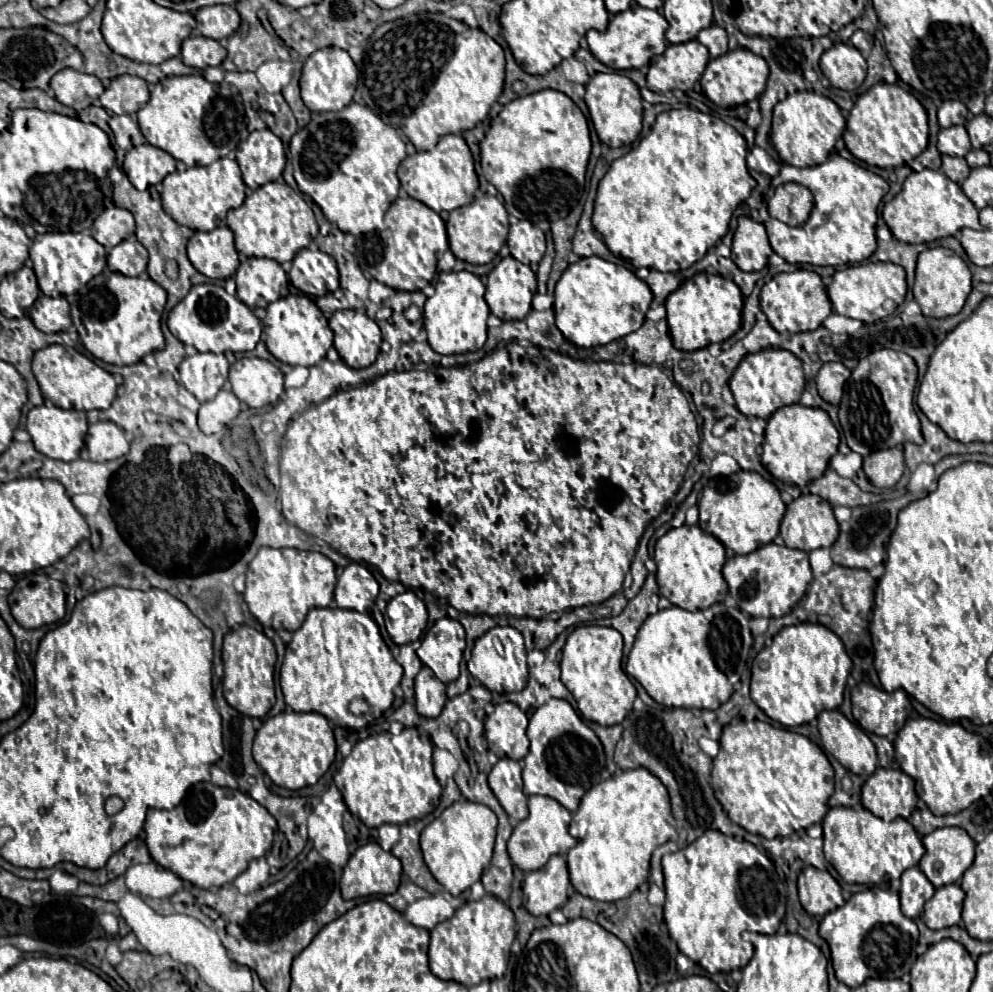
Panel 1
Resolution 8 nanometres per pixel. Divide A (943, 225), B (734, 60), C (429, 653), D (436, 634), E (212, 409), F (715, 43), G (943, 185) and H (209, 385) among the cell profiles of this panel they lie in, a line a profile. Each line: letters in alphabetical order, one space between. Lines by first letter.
A G
B
C D
E
F
H

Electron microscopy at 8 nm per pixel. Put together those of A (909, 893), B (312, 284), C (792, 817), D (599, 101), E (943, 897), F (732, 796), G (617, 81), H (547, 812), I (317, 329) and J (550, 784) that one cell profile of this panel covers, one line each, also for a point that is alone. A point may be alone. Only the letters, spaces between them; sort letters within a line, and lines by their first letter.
A
B
C F
D G
E
H
I
J

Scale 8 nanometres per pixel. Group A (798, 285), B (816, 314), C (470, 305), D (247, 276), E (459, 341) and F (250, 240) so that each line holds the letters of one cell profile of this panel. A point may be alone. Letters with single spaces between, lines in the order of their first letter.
A B
C E
D
F

